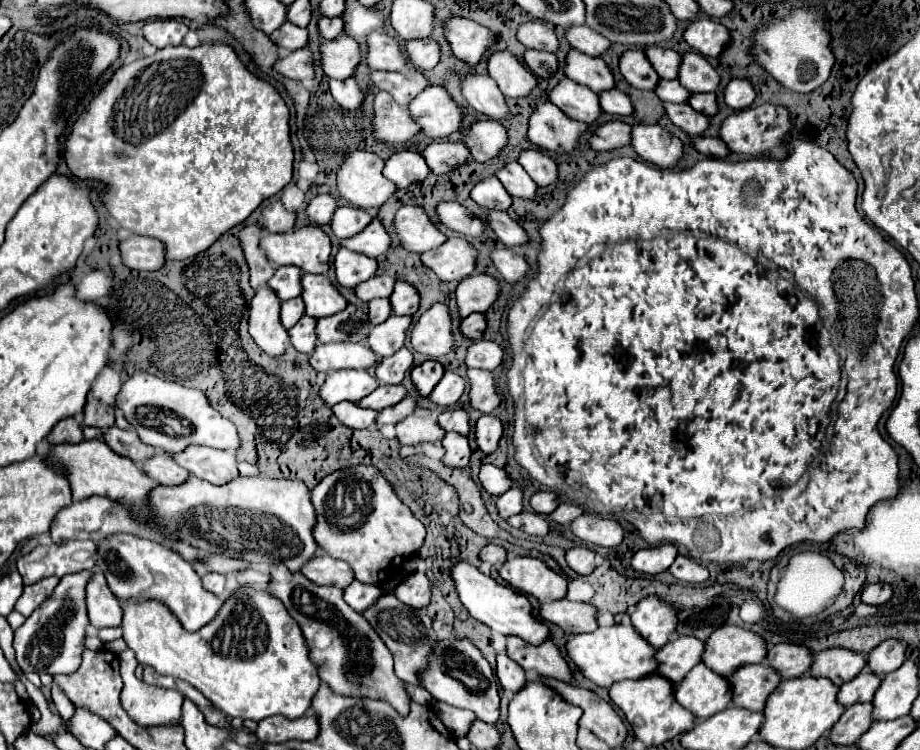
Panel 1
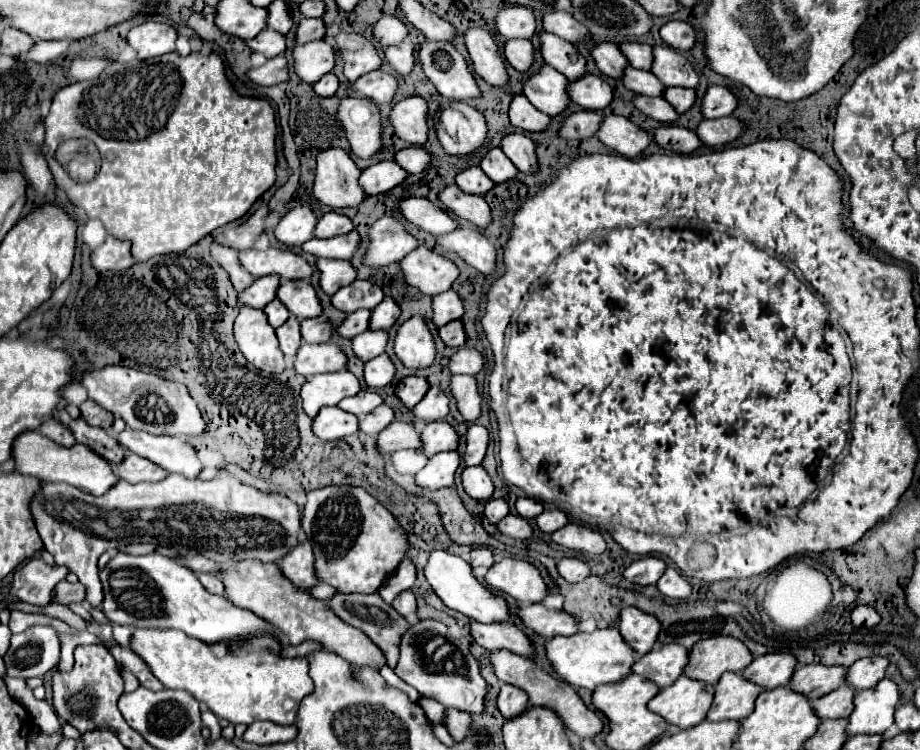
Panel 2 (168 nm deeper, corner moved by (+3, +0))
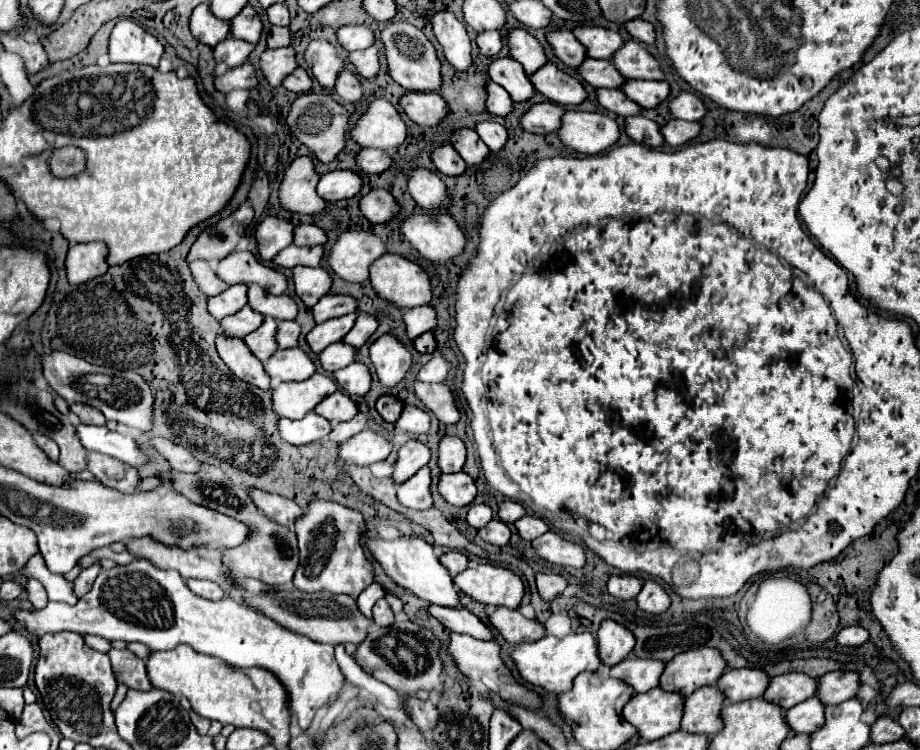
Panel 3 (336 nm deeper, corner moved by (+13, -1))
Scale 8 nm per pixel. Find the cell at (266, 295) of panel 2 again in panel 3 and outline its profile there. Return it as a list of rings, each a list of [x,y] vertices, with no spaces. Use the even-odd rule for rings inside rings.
[[[230,285],[226,291],[222,291],[220,295],[208,297],[208,313],[212,313],[212,317],[216,317],[218,321],[236,313],[238,309],[242,309],[246,305],[246,285]]]

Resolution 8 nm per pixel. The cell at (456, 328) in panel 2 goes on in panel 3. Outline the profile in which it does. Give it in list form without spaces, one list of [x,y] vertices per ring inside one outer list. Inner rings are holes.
[[[428,331],[428,333],[420,335],[420,337],[416,337],[416,339],[414,339],[414,349],[416,349],[418,353],[432,353],[432,351],[436,349],[436,339],[434,339],[434,335]]]

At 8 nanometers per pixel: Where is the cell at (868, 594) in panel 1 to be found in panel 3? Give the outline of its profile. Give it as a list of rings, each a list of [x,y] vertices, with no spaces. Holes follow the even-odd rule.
[[[850,625],[850,627],[844,627],[838,635],[836,635],[836,641],[838,645],[842,647],[860,647],[868,641],[868,631],[864,627],[858,627],[858,625]]]

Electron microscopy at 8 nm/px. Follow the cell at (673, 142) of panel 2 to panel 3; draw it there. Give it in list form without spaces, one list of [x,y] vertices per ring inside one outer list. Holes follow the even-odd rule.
[[[634,115],[634,117],[626,117],[626,123],[624,123],[624,133],[636,141],[636,143],[642,143],[642,145],[648,145],[648,147],[660,147],[664,143],[664,137],[660,133],[660,127],[642,117],[642,115]]]

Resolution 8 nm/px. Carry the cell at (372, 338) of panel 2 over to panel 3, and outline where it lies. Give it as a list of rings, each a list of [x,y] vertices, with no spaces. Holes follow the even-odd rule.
[[[338,341],[338,343],[332,343],[330,347],[326,347],[318,355],[318,363],[322,365],[322,369],[326,373],[334,373],[334,371],[344,369],[346,365],[350,365],[354,361],[354,357],[356,357],[356,349]]]

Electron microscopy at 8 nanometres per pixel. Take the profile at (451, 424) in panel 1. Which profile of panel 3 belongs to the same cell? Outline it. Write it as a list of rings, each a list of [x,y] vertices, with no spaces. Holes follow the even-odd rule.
[[[412,439],[406,445],[402,445],[398,451],[398,459],[394,463],[394,473],[392,473],[394,485],[402,485],[402,481],[410,479],[416,471],[428,465],[428,461],[430,461],[430,449],[424,443]]]

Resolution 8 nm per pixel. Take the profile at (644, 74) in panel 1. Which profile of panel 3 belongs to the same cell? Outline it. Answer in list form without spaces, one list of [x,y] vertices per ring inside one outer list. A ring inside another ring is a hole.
[[[568,29],[550,31],[550,33],[546,33],[546,39],[548,39],[554,55],[556,55],[566,67],[576,69],[576,67],[586,59],[584,45],[580,45],[580,41],[578,41]]]

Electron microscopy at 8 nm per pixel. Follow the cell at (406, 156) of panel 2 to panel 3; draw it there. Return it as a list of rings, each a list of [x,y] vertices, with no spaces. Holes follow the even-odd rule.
[[[362,149],[356,155],[356,169],[360,173],[382,173],[390,167],[392,159],[382,149]]]

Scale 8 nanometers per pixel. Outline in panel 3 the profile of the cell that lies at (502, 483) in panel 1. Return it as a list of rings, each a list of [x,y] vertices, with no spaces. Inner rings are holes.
[[[464,471],[450,473],[450,475],[440,475],[438,477],[438,493],[454,507],[464,507],[470,505],[476,497],[476,487],[470,475]]]

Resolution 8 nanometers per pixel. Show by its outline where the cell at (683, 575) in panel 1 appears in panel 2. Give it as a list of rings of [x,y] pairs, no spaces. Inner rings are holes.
[[[666,568],[664,576],[656,582],[658,590],[674,600],[684,600],[692,594],[692,584],[686,580],[686,576],[682,576],[676,568]]]

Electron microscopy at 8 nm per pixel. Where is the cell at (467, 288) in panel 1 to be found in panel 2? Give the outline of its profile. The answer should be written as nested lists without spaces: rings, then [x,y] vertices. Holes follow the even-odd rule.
[[[456,290],[442,292],[434,296],[434,324],[444,326],[450,320],[458,320],[464,314],[464,300]]]

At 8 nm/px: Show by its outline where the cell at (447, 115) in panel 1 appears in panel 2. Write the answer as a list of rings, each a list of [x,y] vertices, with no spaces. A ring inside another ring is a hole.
[[[412,96],[398,102],[390,112],[390,122],[398,138],[422,146],[428,140],[428,102]]]

